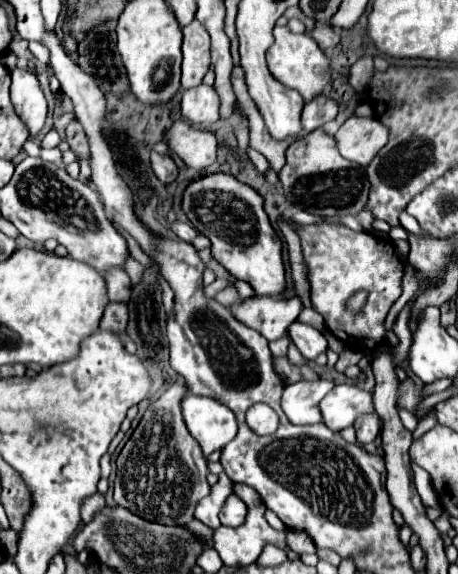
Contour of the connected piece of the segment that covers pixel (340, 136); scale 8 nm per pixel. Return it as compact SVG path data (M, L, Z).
M352 116L340 126L334 138L338 140L340 154L344 154L344 158L368 166L374 160L374 154L388 144L388 134L388 128L376 118Z

